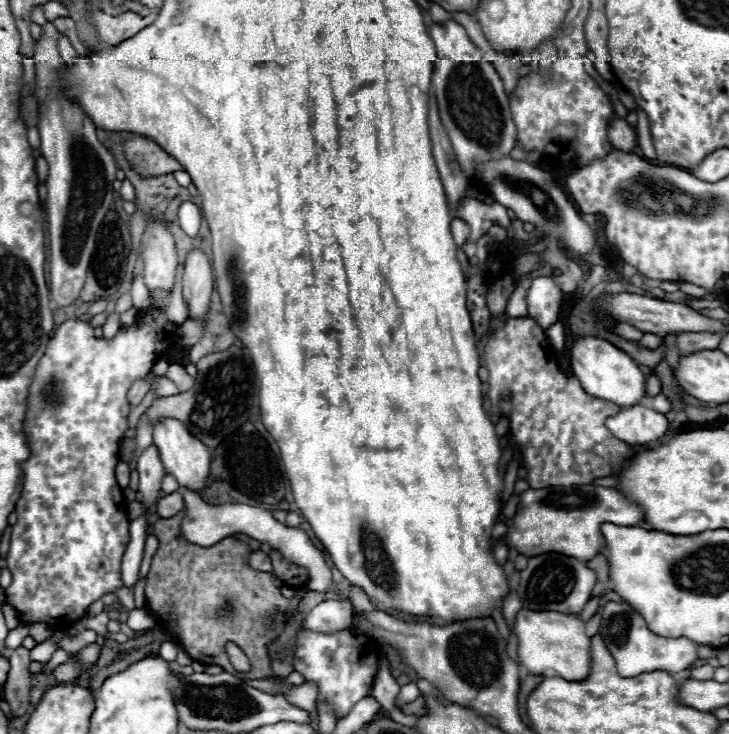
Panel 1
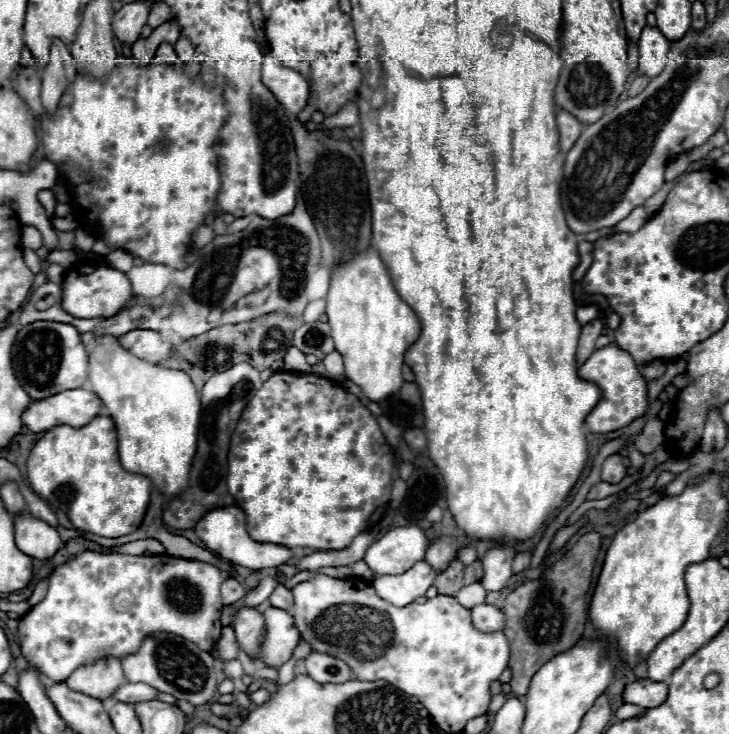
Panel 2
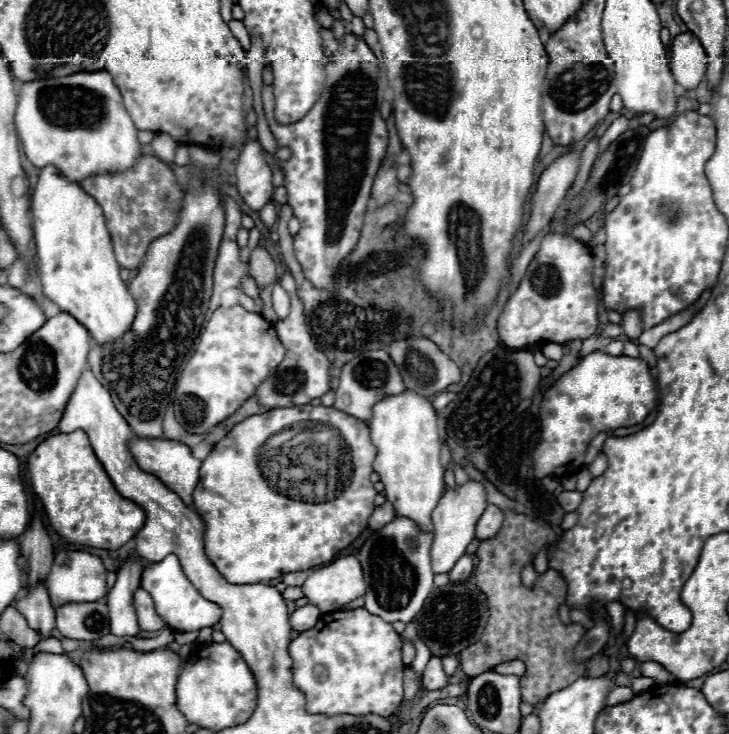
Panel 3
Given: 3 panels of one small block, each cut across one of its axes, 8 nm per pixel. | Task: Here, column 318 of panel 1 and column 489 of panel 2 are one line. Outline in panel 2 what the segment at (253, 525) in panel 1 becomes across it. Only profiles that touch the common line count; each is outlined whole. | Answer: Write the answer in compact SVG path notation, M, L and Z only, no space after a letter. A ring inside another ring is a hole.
M498 546L486 552L482 564L484 564L484 578L480 580L482 586L488 592L500 592L508 580L512 578L512 560L516 552L512 546Z

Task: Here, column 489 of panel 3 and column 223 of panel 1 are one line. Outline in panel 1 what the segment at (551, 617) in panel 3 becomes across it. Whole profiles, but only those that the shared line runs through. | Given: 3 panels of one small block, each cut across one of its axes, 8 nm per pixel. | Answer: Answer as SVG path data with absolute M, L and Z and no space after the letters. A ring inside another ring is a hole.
M184 510L172 518L160 518L152 524L152 534L160 544L152 558L144 586L148 610L162 622L174 622L172 634L176 638L176 644L184 646L190 658L196 662L216 664L228 674L240 676L240 680L276 676L278 672L280 676L288 676L290 672L294 672L294 642L302 624L296 622L294 616L286 620L286 608L290 600L278 592L272 574L248 568L246 560L250 556L250 550L234 536L228 536L210 548L182 540L178 534L178 520L182 518ZM228 598L232 598L234 612L228 618L218 618ZM276 640L280 640L278 656L274 656L274 650L270 652ZM226 642L234 642L248 656L252 666L250 672L236 672L232 668L224 648ZM276 666L280 666L278 672Z

